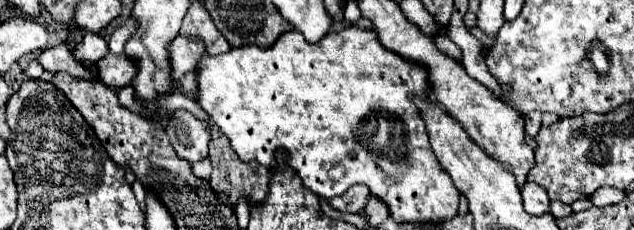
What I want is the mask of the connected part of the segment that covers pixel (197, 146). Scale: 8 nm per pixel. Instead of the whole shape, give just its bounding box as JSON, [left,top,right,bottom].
[166,109,210,163]

